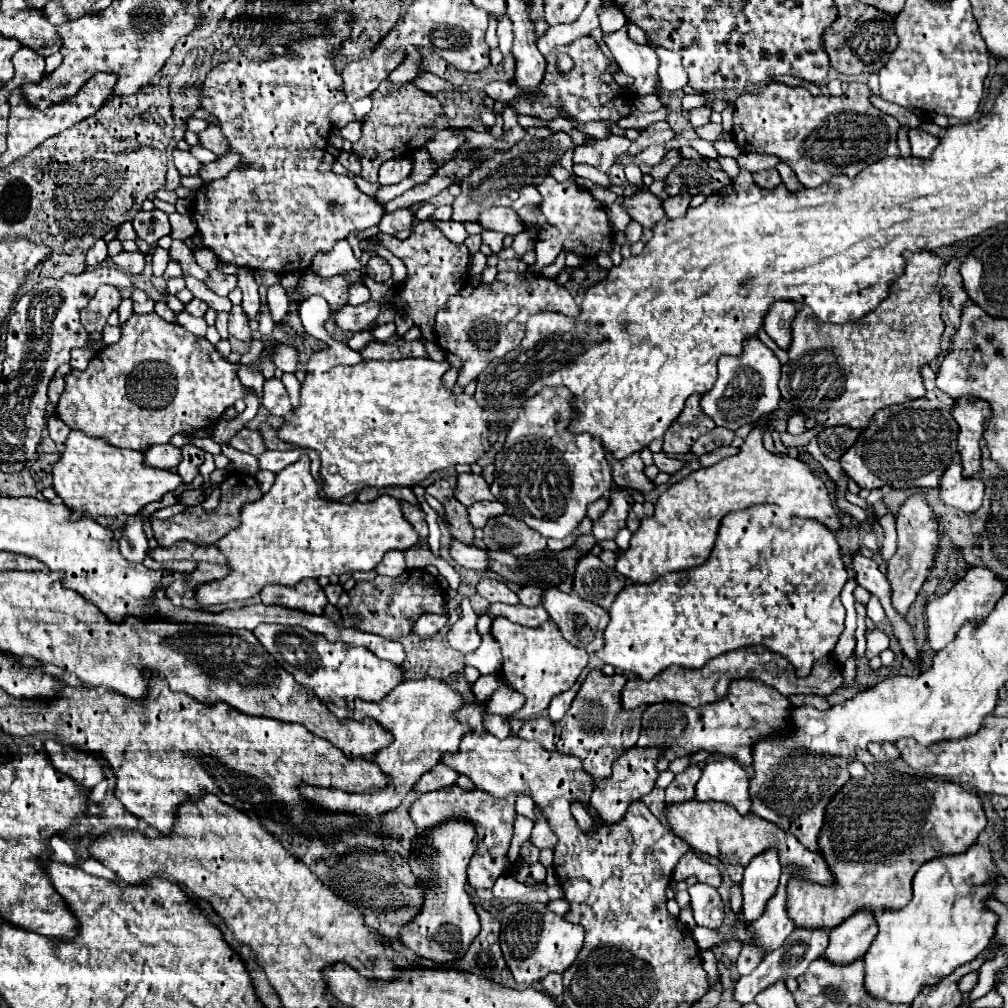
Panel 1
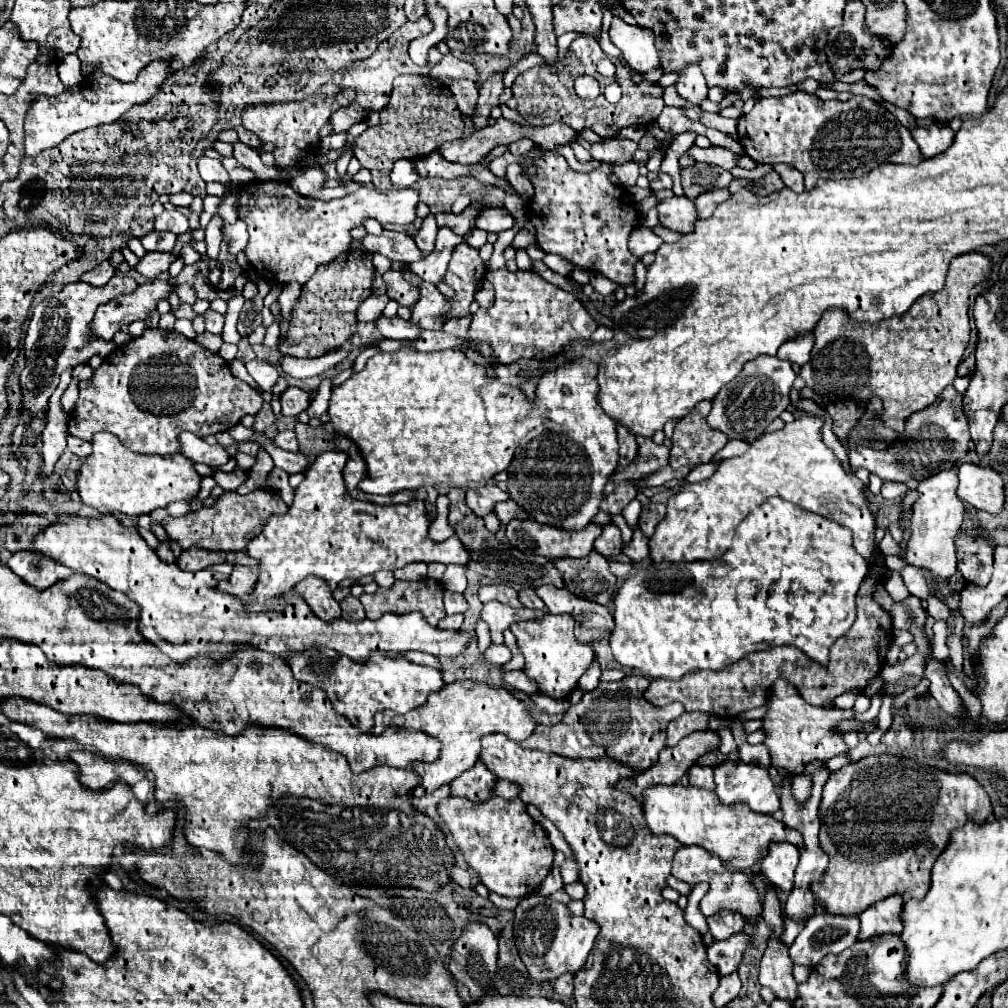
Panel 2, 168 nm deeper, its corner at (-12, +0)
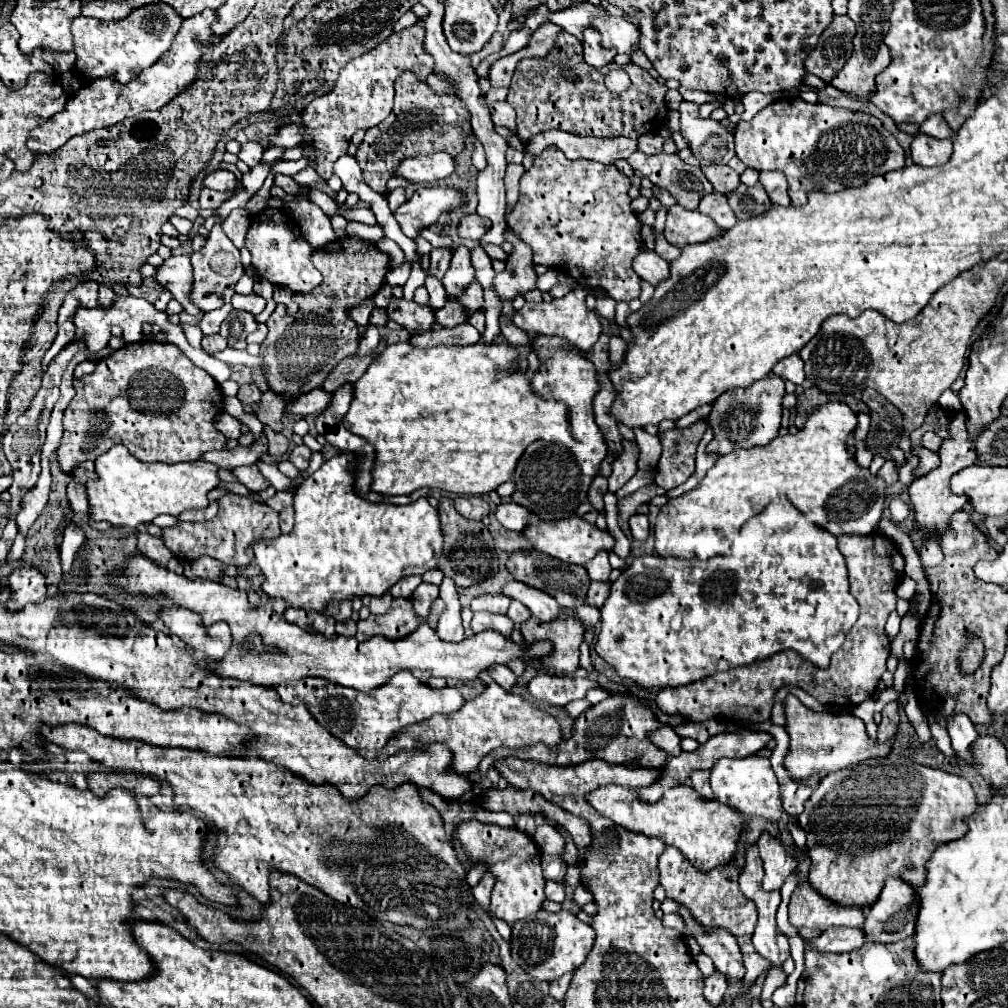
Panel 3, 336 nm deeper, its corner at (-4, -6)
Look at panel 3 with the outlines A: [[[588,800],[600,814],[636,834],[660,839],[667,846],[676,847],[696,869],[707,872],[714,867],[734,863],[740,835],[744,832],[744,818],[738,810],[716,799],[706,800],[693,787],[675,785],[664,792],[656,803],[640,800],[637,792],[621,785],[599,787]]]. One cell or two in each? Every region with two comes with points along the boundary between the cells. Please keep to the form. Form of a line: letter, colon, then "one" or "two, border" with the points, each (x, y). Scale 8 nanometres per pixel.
A: one

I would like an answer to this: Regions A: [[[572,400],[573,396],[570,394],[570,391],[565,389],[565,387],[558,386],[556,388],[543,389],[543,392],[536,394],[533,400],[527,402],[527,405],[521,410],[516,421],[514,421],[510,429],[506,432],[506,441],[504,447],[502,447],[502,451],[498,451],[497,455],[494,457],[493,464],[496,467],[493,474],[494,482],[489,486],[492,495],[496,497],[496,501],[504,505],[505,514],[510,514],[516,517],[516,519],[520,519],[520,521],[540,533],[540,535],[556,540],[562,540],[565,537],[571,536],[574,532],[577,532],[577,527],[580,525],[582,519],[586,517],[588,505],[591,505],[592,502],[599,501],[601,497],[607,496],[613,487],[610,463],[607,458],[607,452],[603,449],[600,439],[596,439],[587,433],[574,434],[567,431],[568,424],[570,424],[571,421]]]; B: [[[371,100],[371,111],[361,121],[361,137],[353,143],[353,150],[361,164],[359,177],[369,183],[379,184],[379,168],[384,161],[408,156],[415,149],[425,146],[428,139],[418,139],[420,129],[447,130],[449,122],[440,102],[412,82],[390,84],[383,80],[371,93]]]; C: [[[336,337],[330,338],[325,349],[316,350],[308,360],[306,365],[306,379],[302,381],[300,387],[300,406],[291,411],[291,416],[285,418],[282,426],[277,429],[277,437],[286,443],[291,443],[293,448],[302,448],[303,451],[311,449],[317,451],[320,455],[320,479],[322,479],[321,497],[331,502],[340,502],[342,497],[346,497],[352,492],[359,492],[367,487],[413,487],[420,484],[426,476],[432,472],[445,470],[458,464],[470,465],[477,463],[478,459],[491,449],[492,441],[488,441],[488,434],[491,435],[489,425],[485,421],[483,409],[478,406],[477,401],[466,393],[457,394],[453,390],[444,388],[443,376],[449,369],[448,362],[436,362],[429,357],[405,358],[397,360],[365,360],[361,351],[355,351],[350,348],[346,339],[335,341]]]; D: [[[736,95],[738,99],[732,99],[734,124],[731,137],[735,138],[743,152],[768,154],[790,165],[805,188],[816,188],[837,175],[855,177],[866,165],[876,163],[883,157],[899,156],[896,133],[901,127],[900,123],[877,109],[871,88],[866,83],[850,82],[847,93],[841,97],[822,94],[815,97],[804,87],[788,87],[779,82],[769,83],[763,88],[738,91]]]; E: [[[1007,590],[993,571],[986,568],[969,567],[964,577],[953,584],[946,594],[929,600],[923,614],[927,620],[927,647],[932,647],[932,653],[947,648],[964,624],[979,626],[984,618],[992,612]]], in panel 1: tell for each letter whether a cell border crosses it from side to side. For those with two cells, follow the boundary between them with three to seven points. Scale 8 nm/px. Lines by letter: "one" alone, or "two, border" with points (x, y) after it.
A: one
B: one
C: two, border (364, 360), (350, 365), (338, 364), (323, 371), (306, 372)
D: one
E: one

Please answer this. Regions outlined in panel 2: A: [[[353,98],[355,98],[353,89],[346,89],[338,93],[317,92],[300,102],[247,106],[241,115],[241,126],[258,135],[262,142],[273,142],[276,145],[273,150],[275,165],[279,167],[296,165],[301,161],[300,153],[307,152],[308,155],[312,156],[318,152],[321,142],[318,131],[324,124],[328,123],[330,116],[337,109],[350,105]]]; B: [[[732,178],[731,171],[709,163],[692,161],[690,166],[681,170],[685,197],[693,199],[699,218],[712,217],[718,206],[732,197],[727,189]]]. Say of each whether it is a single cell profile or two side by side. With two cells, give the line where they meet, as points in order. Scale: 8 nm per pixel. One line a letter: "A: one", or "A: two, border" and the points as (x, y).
A: one
B: two, border (726, 188), (711, 188), (702, 192), (693, 200)

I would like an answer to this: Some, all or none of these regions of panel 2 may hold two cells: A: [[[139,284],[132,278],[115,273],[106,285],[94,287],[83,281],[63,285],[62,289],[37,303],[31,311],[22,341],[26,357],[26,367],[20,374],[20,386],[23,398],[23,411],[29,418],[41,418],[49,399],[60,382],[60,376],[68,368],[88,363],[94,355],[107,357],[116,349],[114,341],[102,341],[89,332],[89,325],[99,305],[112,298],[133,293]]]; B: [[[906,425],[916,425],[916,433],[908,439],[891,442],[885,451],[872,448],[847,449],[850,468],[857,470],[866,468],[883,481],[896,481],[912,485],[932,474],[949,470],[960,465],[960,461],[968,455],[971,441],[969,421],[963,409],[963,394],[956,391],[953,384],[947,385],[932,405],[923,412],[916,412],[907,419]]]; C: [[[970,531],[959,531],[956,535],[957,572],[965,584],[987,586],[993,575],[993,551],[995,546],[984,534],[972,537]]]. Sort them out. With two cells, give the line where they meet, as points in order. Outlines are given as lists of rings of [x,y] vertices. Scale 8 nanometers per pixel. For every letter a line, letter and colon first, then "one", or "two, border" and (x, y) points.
A: one
B: one
C: one

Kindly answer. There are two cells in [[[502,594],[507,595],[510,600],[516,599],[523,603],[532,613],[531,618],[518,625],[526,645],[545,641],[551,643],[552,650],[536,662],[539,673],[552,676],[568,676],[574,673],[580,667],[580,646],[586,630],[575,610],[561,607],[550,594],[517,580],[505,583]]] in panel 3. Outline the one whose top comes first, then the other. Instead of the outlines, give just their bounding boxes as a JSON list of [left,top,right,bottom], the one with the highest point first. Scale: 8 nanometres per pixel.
[[502,580,578,623],[518,616,586,676]]

